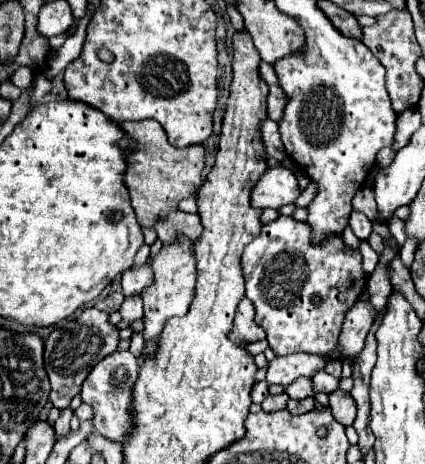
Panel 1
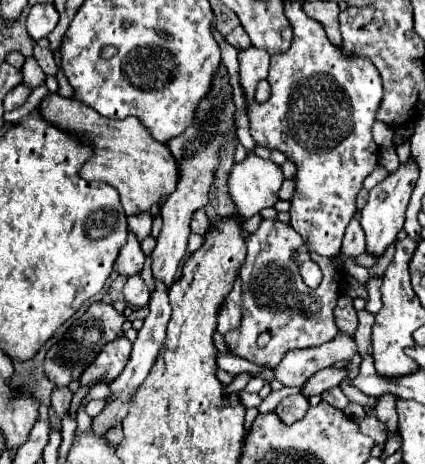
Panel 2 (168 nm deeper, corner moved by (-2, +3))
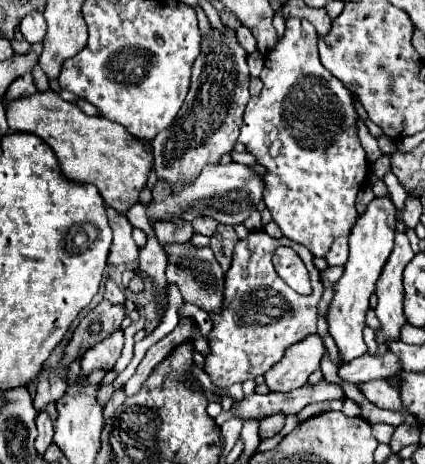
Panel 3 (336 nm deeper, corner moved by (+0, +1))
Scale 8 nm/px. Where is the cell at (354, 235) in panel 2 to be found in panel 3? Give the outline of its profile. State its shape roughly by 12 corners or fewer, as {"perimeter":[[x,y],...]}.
{"perimeter":[[349,237],[335,239],[329,265],[343,265],[349,257]]}

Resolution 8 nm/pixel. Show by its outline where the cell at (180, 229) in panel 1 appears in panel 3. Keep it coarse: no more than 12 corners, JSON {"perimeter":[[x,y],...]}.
{"perimeter":[[209,217],[191,221],[195,233],[211,237],[217,223]]}

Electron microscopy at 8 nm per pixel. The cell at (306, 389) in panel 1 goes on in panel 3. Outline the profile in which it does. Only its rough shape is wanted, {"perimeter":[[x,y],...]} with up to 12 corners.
{"perimeter":[[361,355],[339,365],[349,383],[387,379],[401,369],[397,355]]}

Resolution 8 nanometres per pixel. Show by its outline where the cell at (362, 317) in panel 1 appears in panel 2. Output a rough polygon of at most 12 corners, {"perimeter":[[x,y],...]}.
{"perimeter":[[347,333],[317,347],[293,349],[273,369],[285,387],[357,353]]}

